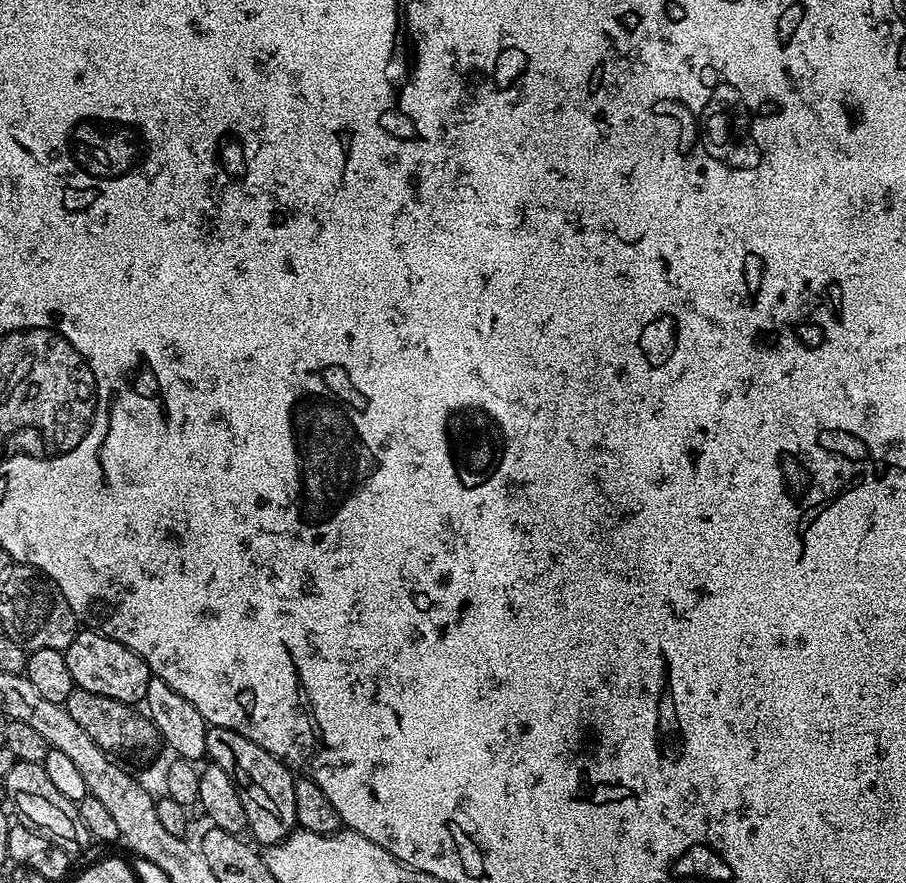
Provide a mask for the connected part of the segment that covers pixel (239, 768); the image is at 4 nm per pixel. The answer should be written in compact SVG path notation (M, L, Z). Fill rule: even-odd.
M209 727L206 750L207 759L226 770L226 774L230 774L230 778L235 782L242 798L242 806L246 809L247 831L252 832L251 839L260 846L281 844L297 827L294 806L296 780L293 769L276 756L262 750L262 746L250 742L250 738L242 738L242 734L225 728Z

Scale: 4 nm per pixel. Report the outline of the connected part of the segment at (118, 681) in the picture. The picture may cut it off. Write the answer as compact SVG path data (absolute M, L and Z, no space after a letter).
M77 631L74 642L70 642L63 653L75 687L114 698L123 704L139 705L146 694L146 686L152 681L153 674L141 656L122 646L122 642L103 636L101 632Z

